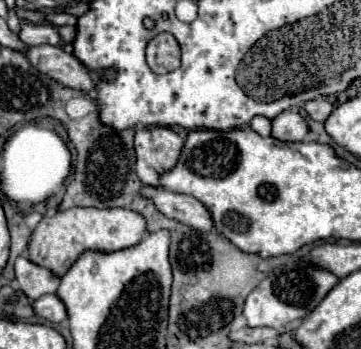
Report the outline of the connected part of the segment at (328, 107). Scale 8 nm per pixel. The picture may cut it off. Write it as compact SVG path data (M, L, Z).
M314 99L314 101L308 101L308 103L304 105L304 109L306 109L306 113L308 113L314 121L326 121L326 117L332 113L334 105L328 103L326 99Z

